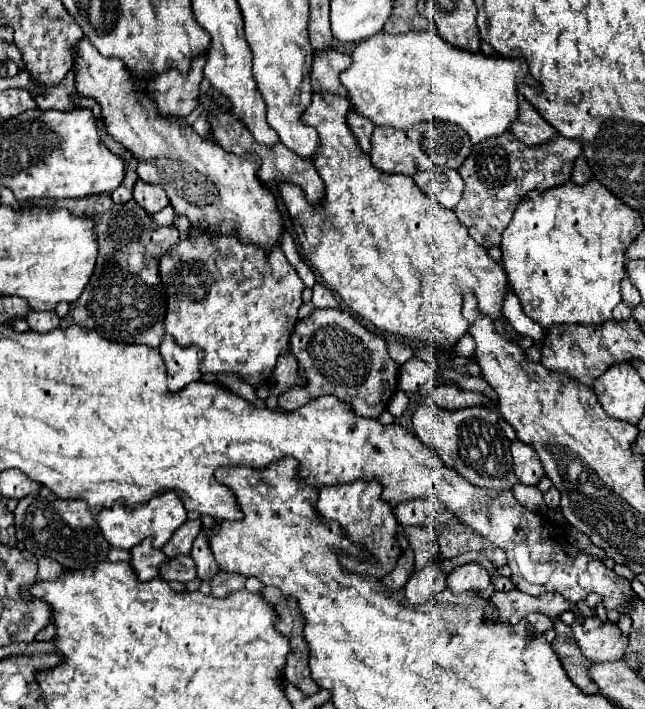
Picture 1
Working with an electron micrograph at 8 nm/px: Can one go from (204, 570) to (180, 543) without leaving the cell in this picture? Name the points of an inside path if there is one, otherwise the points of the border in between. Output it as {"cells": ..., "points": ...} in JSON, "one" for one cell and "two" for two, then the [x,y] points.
{"cells":"two","points":[[190,555],[193,543],[196,541],[196,538],[199,536],[199,533],[202,529],[202,523],[200,519]]}

